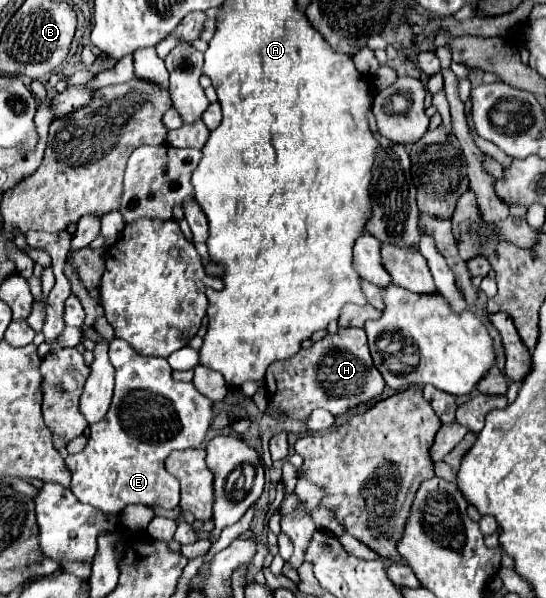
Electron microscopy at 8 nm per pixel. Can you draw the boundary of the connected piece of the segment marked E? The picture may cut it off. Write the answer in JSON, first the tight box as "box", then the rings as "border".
{"box":[65,339,213,515],"border":[[[121,339],[109,343],[109,357],[117,371],[115,395],[107,417],[91,425],[85,449],[65,457],[65,465],[73,473],[71,491],[81,503],[91,503],[109,515],[121,513],[131,503],[175,509],[179,481],[165,471],[163,461],[175,449],[201,445],[213,403],[193,383],[175,381],[166,358],[139,355]]]}

